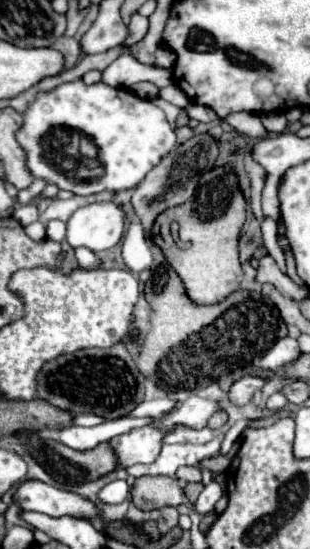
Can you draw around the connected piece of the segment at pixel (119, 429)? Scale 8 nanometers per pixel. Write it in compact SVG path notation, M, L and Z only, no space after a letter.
M123 417L119 421L107 421L93 427L71 425L59 431L59 441L71 449L87 451L97 447L99 443L113 439L113 435L123 435L123 433L129 433L131 429L145 427L149 423L153 423L153 417Z

